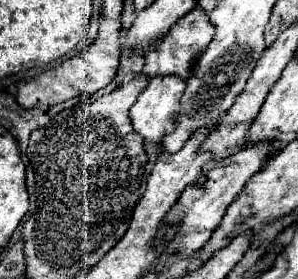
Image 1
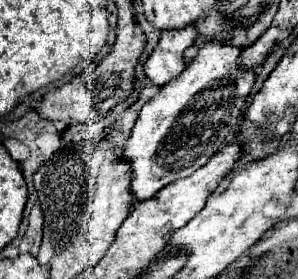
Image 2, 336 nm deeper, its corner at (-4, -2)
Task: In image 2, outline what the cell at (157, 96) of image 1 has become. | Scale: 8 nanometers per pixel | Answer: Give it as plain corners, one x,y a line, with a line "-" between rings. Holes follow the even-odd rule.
186,26
178,30
164,30
160,36
158,46
150,54
150,58
144,64
146,76
156,84
164,86
172,78
180,76
186,68
184,64
184,52
190,48
196,40
196,28

